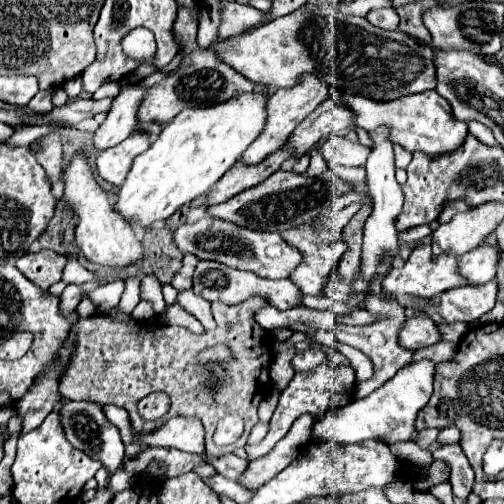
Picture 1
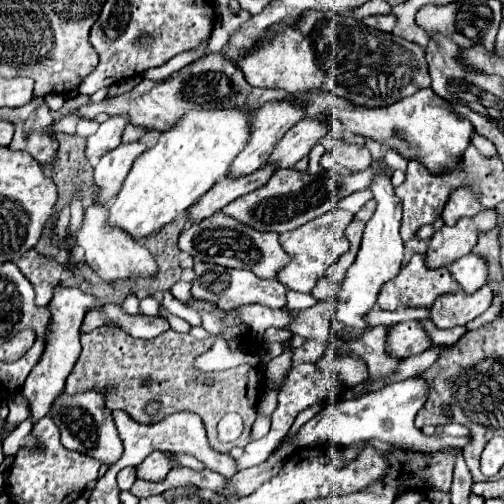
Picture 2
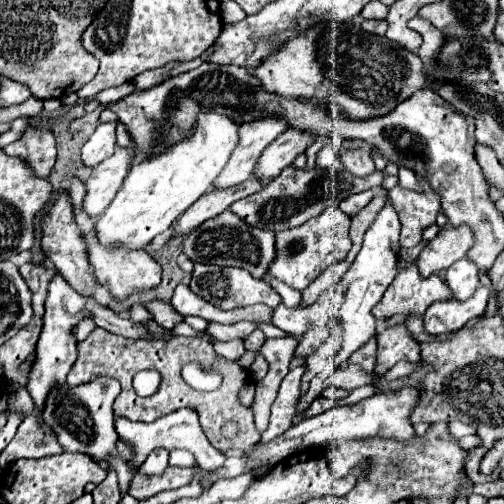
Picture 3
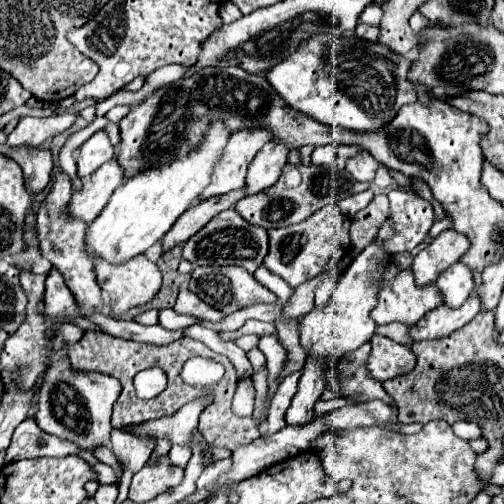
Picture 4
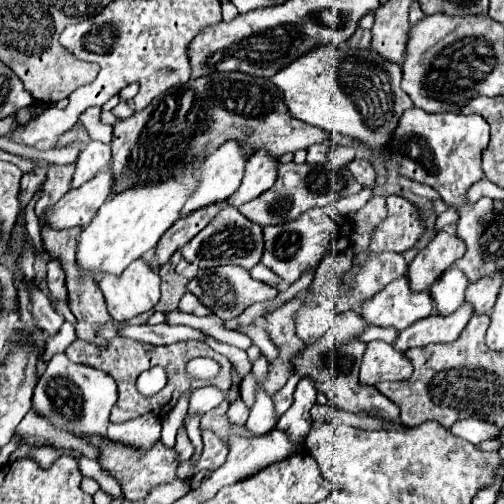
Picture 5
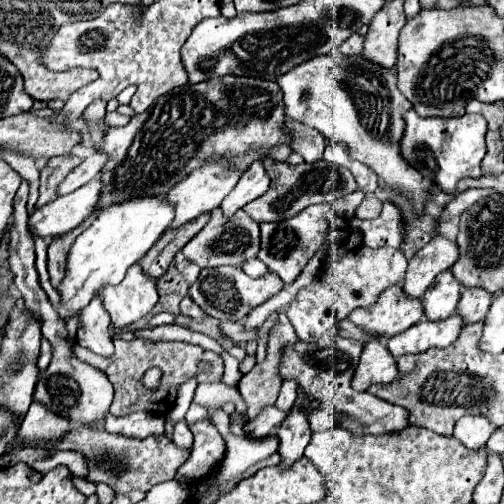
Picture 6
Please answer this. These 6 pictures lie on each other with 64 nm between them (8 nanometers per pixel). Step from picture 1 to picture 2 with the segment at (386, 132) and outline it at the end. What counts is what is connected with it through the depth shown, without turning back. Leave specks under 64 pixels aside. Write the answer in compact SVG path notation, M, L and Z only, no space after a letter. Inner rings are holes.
M372 162L370 168L374 170L370 190L372 190L374 200L376 200L376 212L364 228L362 246L360 246L360 252L356 256L356 262L350 266L350 270L340 286L340 292L334 298L336 320L340 320L350 330L350 334L360 334L366 328L366 324L362 322L362 316L376 304L376 298L378 298L382 284L396 276L396 272L402 268L402 258L404 258L404 242L398 234L402 206L400 206L400 198L394 192L392 176L386 174L384 162Z

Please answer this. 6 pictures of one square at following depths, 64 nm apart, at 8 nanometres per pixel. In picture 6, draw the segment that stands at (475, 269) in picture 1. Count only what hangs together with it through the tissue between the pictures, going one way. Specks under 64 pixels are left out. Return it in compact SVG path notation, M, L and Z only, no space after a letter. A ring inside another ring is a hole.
M452 270L436 276L436 280L432 282L432 288L428 288L428 292L422 298L426 318L444 320L444 318L452 316L452 312L456 310L456 306L460 302L462 288L464 288L462 282L452 274Z

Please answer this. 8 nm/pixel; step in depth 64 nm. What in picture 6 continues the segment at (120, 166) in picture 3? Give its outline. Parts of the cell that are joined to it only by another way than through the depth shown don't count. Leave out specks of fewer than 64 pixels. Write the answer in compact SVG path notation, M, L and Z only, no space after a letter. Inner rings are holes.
M96 176L94 180L80 186L78 190L60 196L54 202L38 208L28 220L30 230L42 238L66 234L74 230L98 208L102 188L104 182L100 176Z

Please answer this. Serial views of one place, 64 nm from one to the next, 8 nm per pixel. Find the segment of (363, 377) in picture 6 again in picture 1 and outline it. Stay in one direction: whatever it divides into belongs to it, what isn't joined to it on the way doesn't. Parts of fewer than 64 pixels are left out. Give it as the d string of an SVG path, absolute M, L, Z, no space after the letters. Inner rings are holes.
M426 314L412 316L410 320L406 320L404 328L400 330L400 344L404 344L406 348L412 348L412 350L432 346L432 344L440 342L440 338L442 338L442 334L438 330L438 324L432 318L428 318Z

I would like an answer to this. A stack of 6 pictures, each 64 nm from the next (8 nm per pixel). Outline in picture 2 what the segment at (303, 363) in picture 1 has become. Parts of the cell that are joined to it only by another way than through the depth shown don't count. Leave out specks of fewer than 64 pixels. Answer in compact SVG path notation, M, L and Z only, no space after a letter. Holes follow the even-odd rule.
M306 340L304 346L300 346L300 348L294 350L294 358L292 360L294 360L294 364L302 364L302 362L312 362L314 364L324 354L326 354L324 344L316 342L316 340Z

